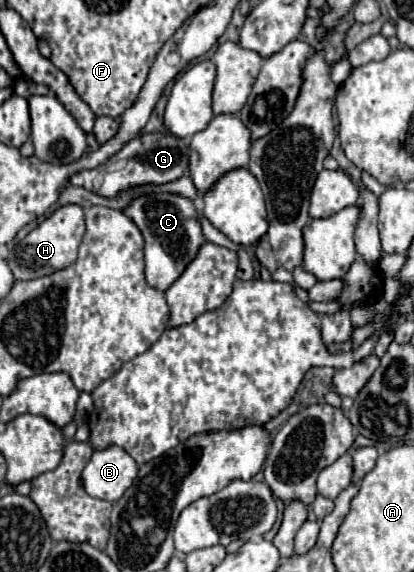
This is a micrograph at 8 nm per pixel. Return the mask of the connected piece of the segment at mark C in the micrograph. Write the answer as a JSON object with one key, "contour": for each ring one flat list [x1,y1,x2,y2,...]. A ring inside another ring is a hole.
{"contour":[[149,193,137,197,131,207,125,209,135,225,145,237,145,279,147,285,159,291,167,291,187,269,187,265,197,257,199,247,205,243,201,233,197,211,193,203,185,197,171,193]]}

